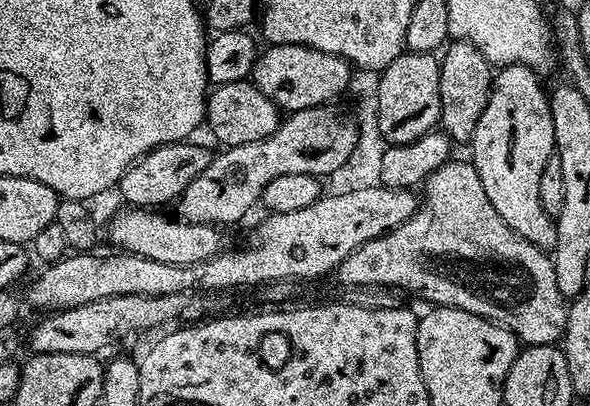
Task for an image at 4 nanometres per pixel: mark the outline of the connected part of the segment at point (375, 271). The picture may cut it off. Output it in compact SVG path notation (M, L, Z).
M451 161L441 163L439 167L435 167L434 170L427 175L424 190L426 190L426 196L421 196L418 210L414 212L414 216L411 217L411 219L404 221L396 229L385 231L380 237L376 237L364 245L360 245L339 264L336 268L336 276L338 275L339 281L343 283L341 286L346 289L352 287L388 287L397 289L402 293L407 291L410 295L419 295L420 298L427 299L430 305L459 307L473 315L490 319L502 327L507 327L519 341L531 347L539 347L545 343L551 345L557 344L559 340L561 340L562 334L566 332L568 303L560 293L560 285L556 285L554 260L547 252L540 250L536 245L524 241L524 237L520 237L520 233L512 230L504 221L504 217L500 217L500 213L496 213L495 207L488 201L488 193L484 193L484 185L480 185L480 177L476 173L473 162L466 161L466 163L457 163L457 161Z

